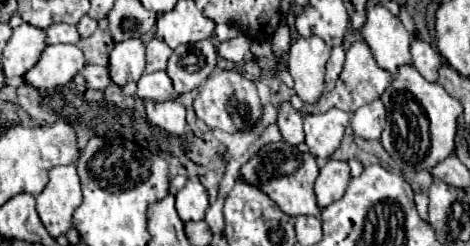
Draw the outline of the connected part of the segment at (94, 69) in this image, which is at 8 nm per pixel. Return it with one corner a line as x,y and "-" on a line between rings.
86,64
82,68
82,76
86,80
86,84
94,90
104,90
108,84
112,84
112,80
108,78
108,68
106,66
96,66
96,64

